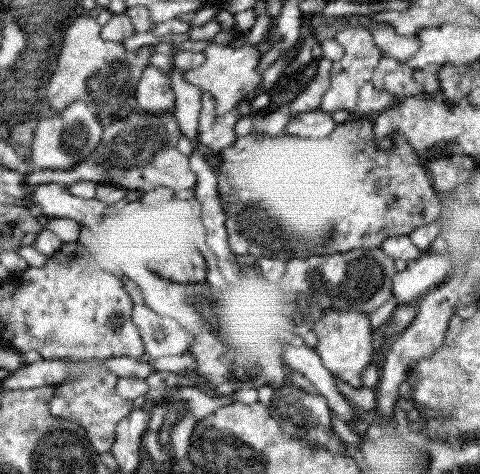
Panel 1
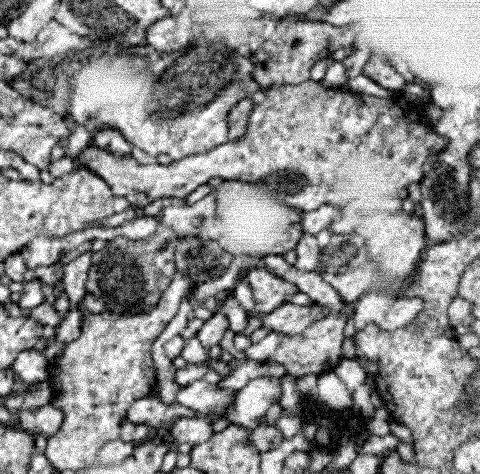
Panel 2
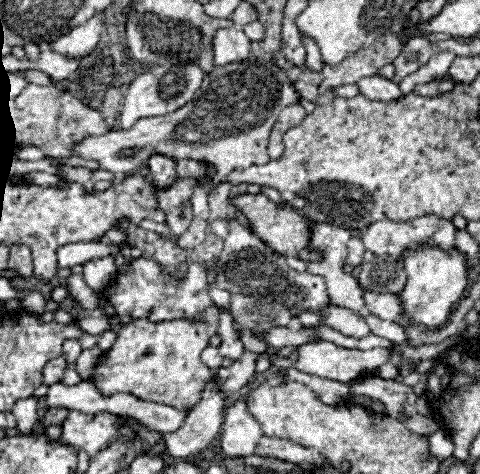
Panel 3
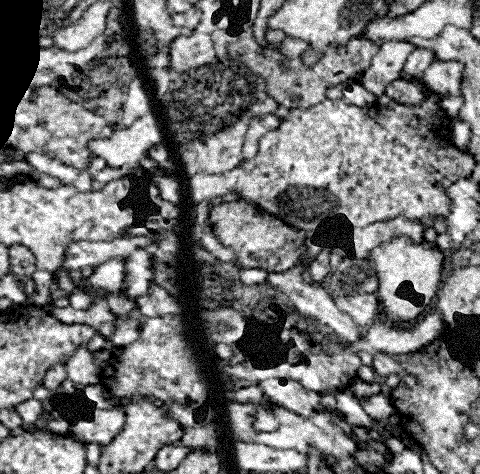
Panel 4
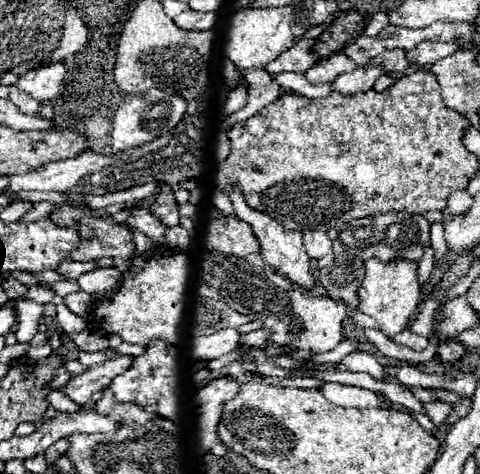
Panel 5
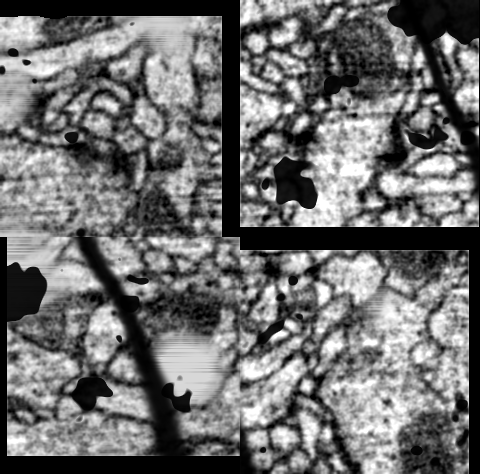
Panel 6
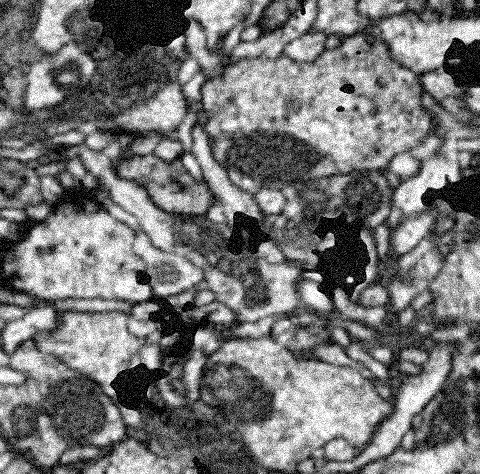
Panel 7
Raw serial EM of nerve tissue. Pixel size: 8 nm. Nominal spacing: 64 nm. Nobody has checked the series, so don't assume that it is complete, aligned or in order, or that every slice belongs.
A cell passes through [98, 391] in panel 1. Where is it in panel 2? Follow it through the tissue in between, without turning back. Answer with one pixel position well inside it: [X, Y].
[112, 363]

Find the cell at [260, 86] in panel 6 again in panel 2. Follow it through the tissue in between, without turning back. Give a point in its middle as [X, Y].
[2, 295]

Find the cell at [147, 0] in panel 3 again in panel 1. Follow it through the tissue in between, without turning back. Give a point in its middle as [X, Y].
[106, 76]

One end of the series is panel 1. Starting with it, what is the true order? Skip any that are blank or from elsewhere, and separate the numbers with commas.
1, 7, 5, 3, 4, 2, 6

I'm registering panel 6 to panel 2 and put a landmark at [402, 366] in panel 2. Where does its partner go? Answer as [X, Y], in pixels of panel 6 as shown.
[363, 412]

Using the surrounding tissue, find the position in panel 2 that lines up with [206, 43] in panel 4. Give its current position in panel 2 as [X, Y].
[187, 25]

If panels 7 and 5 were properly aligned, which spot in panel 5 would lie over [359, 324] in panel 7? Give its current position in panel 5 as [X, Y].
[402, 367]

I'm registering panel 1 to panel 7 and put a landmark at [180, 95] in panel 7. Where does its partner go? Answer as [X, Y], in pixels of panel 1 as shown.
[189, 158]

